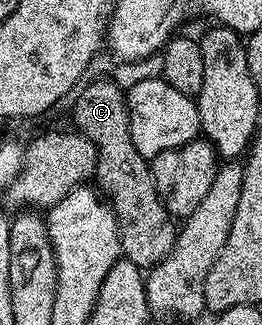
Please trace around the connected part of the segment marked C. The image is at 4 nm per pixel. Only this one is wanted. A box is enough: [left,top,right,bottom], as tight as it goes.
[71,78,177,270]

